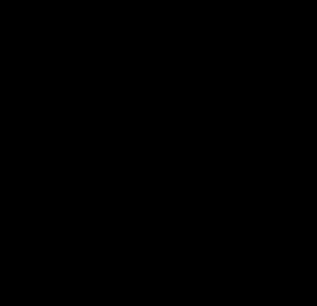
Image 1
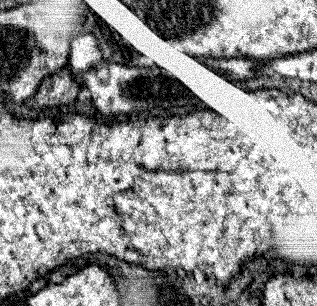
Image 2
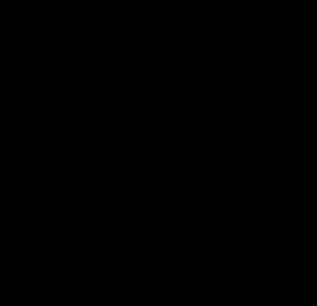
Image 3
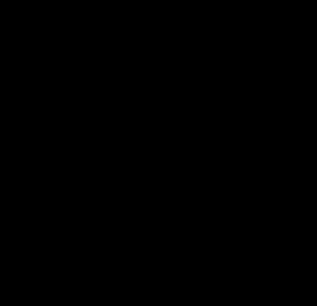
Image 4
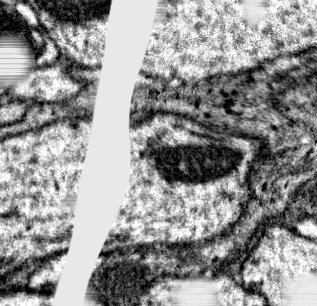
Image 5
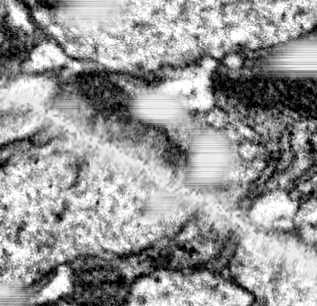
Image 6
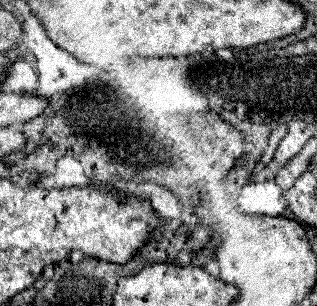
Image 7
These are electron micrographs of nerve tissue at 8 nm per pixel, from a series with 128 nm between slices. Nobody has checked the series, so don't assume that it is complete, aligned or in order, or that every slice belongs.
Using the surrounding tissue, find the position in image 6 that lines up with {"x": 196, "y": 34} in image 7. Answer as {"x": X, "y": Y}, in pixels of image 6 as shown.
{"x": 193, "y": 38}

